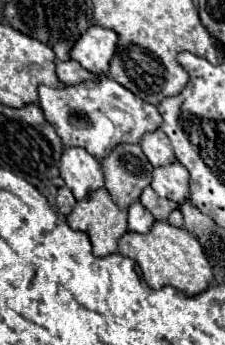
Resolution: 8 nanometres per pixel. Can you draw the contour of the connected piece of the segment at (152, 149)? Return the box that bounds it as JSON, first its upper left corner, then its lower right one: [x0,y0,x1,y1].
[142,131,176,167]

